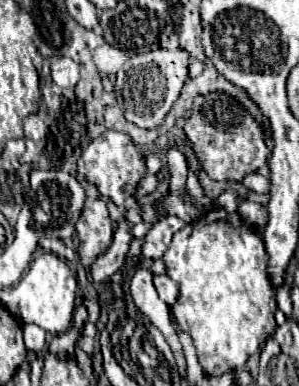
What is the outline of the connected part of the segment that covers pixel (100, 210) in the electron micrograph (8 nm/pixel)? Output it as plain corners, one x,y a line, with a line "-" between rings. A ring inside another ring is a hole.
97,197
85,209
85,215
77,221
77,235
79,235
79,257
85,267
91,267
93,261
103,255
111,241
113,241
113,227
107,211
107,203

